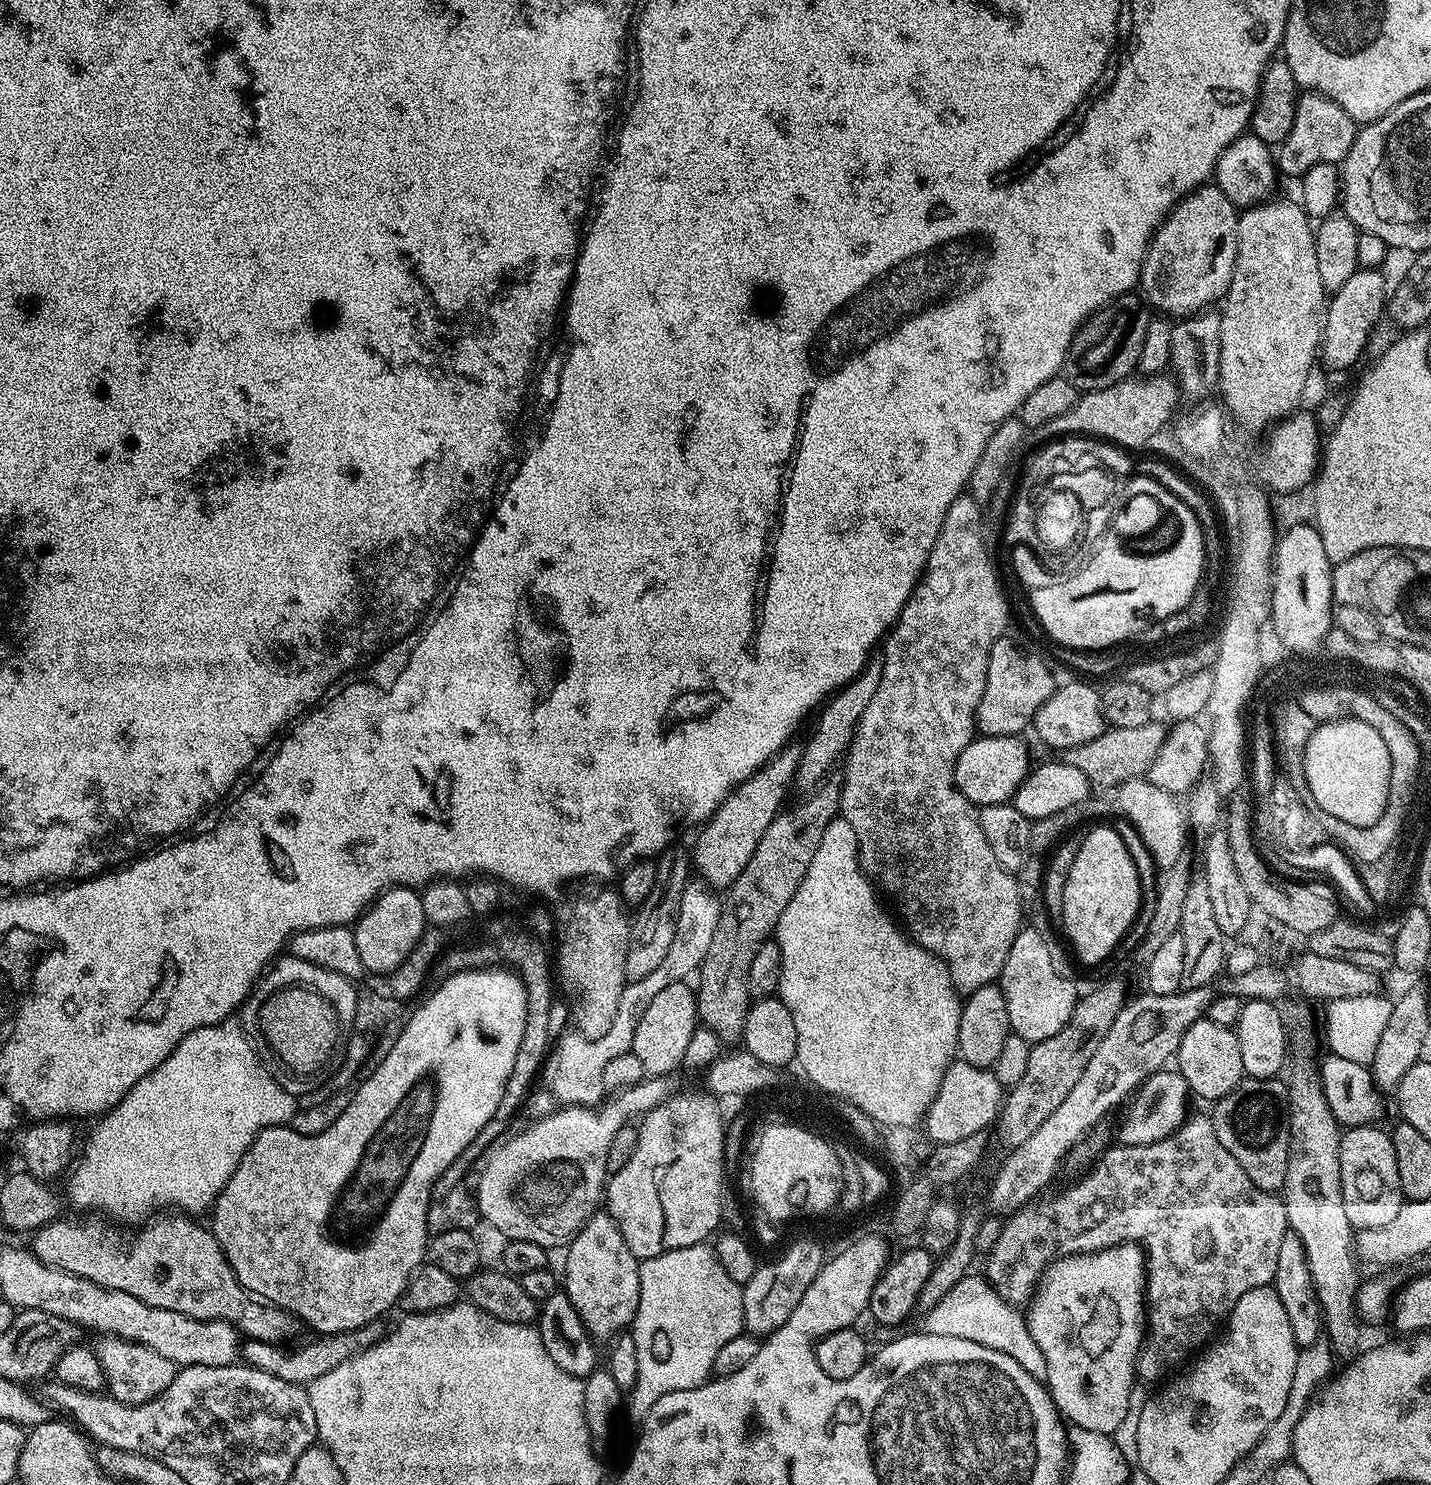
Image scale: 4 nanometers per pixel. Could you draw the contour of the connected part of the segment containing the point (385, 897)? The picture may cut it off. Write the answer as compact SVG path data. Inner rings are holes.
M397 886L380 893L355 921L352 933L362 966L368 974L386 974L406 962L414 946L424 937L428 919L422 910L420 892L412 886Z

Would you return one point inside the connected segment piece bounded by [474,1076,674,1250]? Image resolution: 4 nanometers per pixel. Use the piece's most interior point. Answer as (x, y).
(541, 1186)

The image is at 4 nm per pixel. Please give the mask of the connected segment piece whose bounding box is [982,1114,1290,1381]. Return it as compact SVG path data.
M1189 1115L1181 1128L1175 1128L1166 1138L1162 1138L1153 1144L1143 1144L1142 1146L1120 1144L1115 1147L1110 1149L1109 1152L1107 1149L1085 1171L1089 1172L1081 1180L1074 1181L1069 1188L1064 1188L1061 1192L1054 1193L1053 1196L1045 1195L1043 1198L1025 1204L1024 1207L1011 1213L1004 1220L1004 1229L1002 1234L998 1234L998 1242L994 1242L994 1250L990 1250L986 1254L985 1260L988 1261L985 1262L982 1272L992 1283L994 1290L998 1290L998 1294L1002 1294L1002 1298L1006 1298L1006 1302L1024 1306L1031 1301L1032 1296L1036 1293L1036 1286L1040 1283L1040 1277L1044 1275L1045 1268L1049 1264L1053 1264L1054 1261L1060 1260L1064 1256L1076 1256L1079 1252L1097 1252L1115 1244L1129 1242L1139 1244L1144 1249L1144 1259L1146 1261L1146 1283L1144 1285L1146 1331L1144 1345L1140 1347L1140 1352L1136 1355L1136 1375L1141 1381L1143 1379L1161 1379L1160 1381L1163 1381L1173 1371L1171 1368L1175 1364L1181 1363L1180 1365L1183 1365L1209 1339L1207 1336L1212 1331L1215 1333L1227 1321L1228 1315L1232 1312L1232 1307L1238 1302L1238 1298L1242 1298L1242 1294L1246 1294L1248 1290L1267 1288L1271 1285L1274 1270L1278 1270L1278 1250L1282 1247L1282 1238L1290 1231L1286 1218L1286 1206L1277 1193L1262 1190L1258 1186L1254 1186L1254 1182L1250 1182L1250 1178L1246 1178L1246 1170L1242 1170L1242 1166L1238 1166L1234 1154L1230 1154L1230 1150L1226 1150L1226 1146L1222 1146L1222 1142L1218 1142L1218 1134L1214 1134L1214 1126L1207 1115Z

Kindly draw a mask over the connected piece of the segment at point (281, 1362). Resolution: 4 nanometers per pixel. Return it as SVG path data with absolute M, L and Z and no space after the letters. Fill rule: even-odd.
M383 1319L379 1320L371 1320L370 1323L368 1323L366 1326L362 1326L361 1328L355 1328L354 1330L350 1330L349 1332L334 1332L331 1334L320 1334L317 1335L315 1338L316 1340L308 1340L305 1342L305 1344L297 1343L295 1346L297 1348L292 1348L287 1352L287 1347L285 1347L284 1344L267 1344L266 1342L262 1342L261 1340L249 1340L245 1339L242 1344L242 1360L243 1363L248 1364L252 1368L257 1368L258 1370L266 1370L266 1374L274 1374L276 1378L282 1378L284 1382L294 1382L295 1384L301 1385L301 1386L307 1386L310 1381L312 1381L314 1378L322 1378L322 1374L326 1374L327 1371L332 1370L334 1366L338 1366L342 1362L346 1360L346 1358L350 1358L351 1356L357 1356L360 1352L364 1352L366 1349L374 1346L377 1344L378 1341L384 1339L386 1335L386 1327L384 1328L385 1321Z

